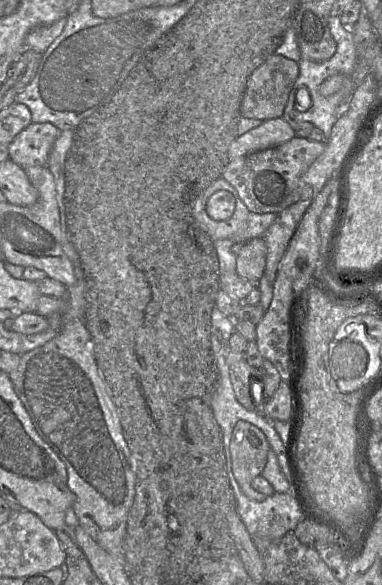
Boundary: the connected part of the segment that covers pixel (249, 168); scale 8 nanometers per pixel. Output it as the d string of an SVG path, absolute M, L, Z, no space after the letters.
M294 137L274 148L231 160L222 174L251 213L280 213L296 201L300 177L324 152L325 143Z

